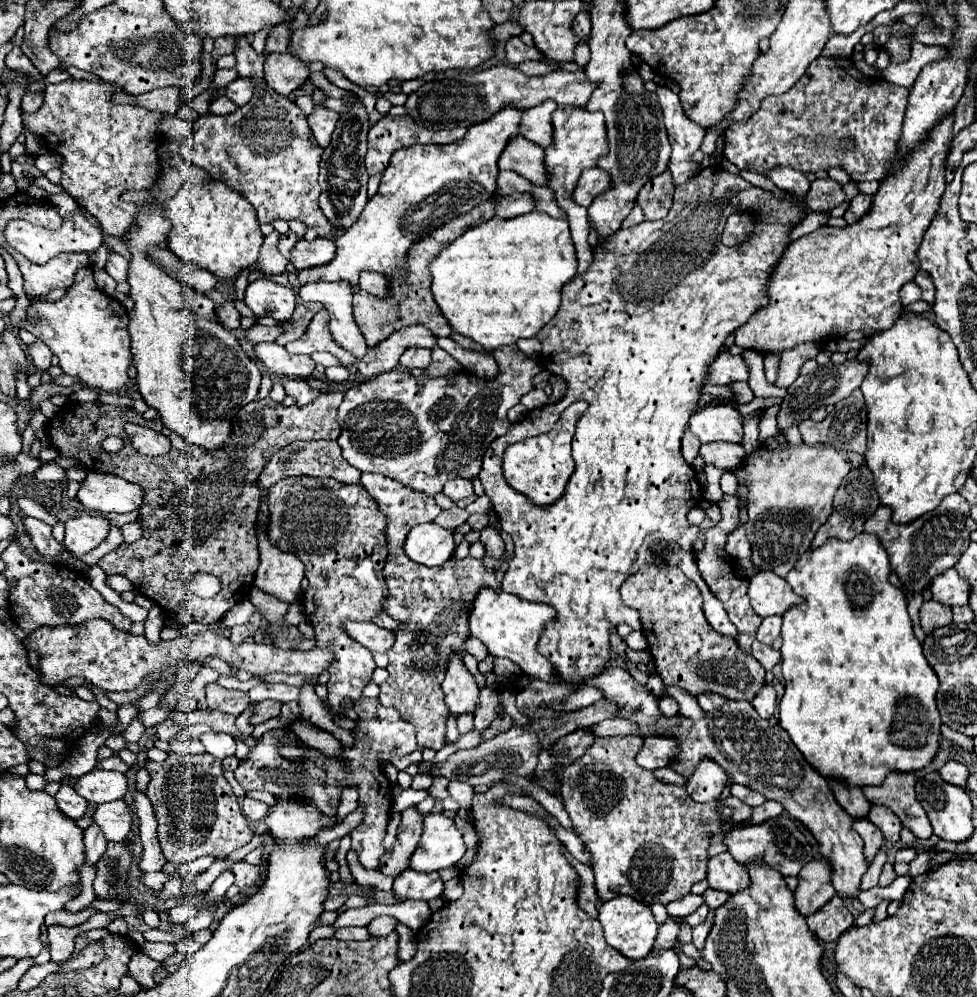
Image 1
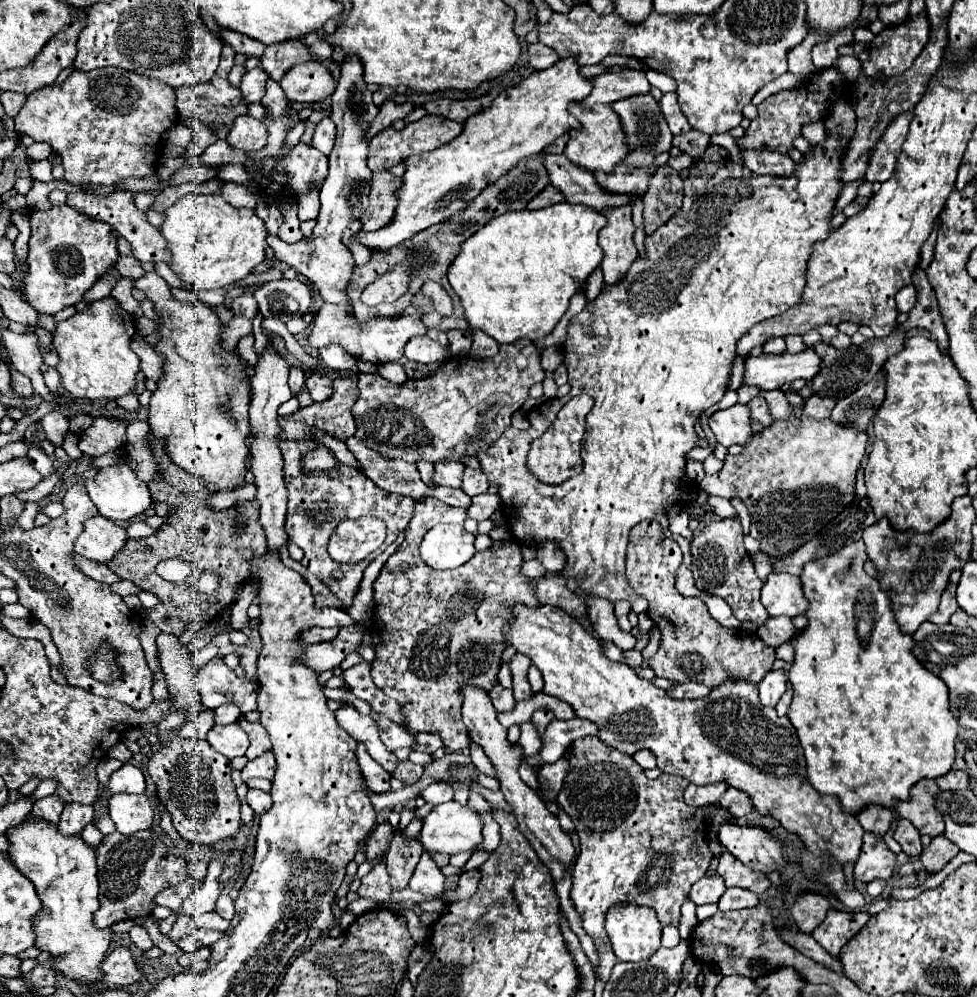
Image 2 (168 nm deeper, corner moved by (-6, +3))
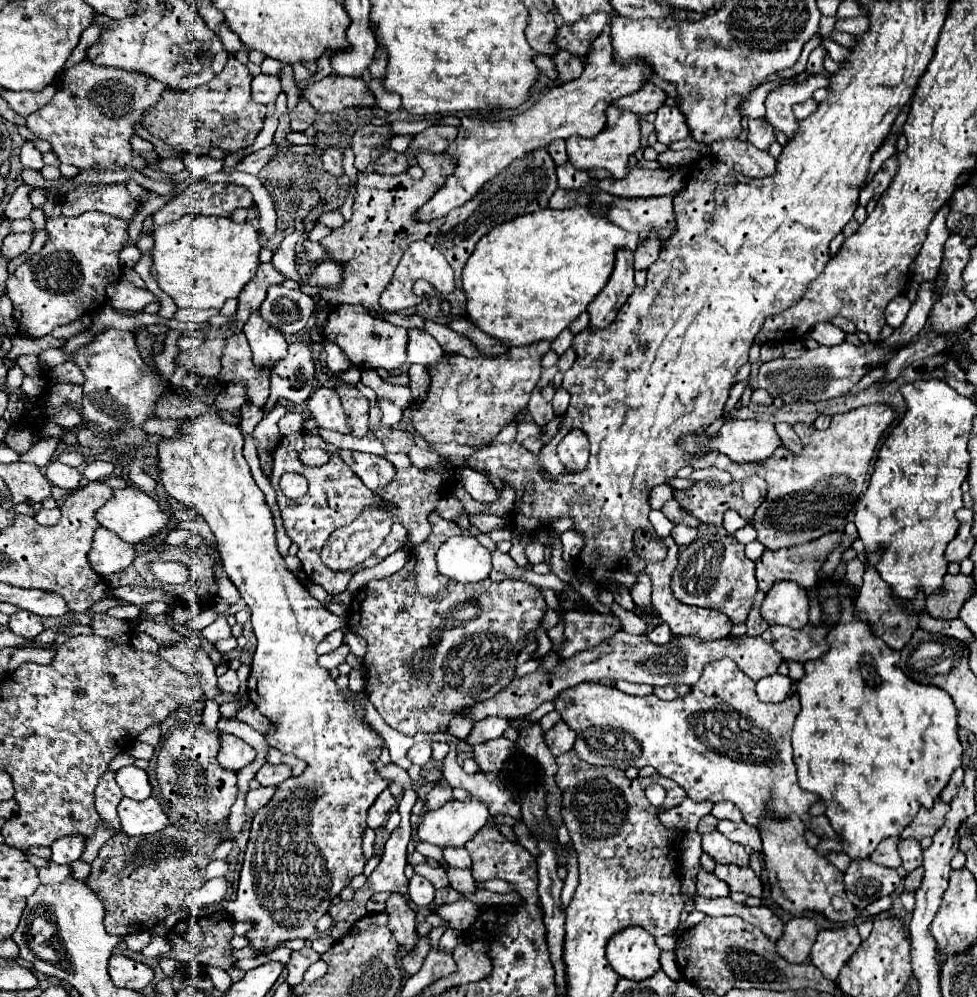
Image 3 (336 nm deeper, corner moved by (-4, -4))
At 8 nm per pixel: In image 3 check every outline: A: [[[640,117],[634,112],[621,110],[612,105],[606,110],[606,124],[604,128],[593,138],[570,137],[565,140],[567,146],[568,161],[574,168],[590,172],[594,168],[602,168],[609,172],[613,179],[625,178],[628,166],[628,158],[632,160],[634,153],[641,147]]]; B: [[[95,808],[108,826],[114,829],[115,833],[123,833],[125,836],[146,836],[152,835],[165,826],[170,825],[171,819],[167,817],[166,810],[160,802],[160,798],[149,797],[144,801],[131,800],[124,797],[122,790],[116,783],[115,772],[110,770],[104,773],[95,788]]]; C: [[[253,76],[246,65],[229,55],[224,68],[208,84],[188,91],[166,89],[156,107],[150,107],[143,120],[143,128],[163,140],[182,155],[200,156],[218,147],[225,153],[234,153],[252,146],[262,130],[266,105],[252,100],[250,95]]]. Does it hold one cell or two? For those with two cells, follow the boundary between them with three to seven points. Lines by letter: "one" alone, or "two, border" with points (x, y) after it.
A: one
B: two, border (123, 796), (116, 805), (116, 818), (119, 821), (121, 832)
C: one

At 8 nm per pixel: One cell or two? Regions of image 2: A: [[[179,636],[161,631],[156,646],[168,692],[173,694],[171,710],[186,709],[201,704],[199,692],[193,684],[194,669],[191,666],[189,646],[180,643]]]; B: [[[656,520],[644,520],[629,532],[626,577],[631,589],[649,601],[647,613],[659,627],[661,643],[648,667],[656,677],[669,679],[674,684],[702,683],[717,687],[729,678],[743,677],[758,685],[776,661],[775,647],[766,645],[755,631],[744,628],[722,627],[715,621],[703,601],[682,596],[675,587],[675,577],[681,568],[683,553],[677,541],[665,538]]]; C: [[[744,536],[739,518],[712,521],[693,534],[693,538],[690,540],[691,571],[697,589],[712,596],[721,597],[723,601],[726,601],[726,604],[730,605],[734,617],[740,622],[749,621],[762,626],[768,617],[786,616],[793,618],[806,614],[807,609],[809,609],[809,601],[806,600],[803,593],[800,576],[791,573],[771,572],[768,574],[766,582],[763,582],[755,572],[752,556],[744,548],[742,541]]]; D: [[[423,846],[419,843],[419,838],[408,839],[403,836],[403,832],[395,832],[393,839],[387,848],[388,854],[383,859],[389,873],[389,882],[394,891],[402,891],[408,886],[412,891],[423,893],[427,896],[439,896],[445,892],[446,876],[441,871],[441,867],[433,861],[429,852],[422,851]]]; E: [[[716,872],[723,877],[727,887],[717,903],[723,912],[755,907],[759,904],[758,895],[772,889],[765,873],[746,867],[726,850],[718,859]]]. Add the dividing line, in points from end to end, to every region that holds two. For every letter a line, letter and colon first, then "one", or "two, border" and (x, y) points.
A: one
B: one
C: two, border (763, 582), (760, 589), (760, 602), (769, 616)
D: two, border (422, 851), (415, 864), (415, 869), (409, 878), (409, 885)
E: two, border (727, 888), (741, 886), (758, 894)

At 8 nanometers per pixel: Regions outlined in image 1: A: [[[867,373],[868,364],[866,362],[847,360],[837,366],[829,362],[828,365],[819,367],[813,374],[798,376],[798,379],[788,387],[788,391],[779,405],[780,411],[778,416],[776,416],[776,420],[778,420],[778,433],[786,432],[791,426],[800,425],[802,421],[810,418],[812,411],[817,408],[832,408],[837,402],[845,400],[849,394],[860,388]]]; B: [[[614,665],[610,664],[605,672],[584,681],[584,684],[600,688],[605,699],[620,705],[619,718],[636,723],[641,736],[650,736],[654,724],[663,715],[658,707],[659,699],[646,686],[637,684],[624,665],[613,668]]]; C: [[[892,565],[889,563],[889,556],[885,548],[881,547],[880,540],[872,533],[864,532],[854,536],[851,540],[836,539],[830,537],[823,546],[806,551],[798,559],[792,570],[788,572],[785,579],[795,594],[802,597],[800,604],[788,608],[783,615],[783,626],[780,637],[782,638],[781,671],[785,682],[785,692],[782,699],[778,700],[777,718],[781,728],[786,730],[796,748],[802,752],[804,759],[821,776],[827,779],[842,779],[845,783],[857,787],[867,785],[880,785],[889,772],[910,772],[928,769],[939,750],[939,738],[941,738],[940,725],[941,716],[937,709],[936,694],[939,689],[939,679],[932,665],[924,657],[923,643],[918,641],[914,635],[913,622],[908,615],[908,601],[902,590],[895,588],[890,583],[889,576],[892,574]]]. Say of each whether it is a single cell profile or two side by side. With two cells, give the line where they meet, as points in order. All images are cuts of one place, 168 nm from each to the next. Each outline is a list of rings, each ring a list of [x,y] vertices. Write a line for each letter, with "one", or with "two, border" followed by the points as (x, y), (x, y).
A: one
B: one
C: one

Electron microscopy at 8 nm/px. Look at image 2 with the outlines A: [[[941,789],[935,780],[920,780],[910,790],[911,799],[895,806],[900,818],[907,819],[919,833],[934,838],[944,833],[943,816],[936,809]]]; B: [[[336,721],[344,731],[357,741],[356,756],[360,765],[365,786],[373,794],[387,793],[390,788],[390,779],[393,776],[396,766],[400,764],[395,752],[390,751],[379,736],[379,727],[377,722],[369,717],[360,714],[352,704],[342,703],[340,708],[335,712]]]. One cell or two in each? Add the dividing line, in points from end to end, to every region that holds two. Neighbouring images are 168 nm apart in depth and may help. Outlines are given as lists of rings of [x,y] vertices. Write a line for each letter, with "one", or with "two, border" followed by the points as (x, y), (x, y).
A: one
B: two, border (357, 742), (359, 741), (365, 747), (365, 750), (391, 775)

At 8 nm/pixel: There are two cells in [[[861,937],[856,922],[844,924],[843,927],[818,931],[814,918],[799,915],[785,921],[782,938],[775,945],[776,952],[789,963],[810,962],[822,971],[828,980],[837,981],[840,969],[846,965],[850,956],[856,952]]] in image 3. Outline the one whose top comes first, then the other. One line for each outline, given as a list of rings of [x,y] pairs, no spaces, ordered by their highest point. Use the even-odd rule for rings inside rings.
[[[799,915],[785,921],[782,938],[775,945],[776,952],[789,963],[808,962],[811,948],[818,936],[814,918]]]
[[[856,922],[843,927],[818,931],[815,944],[811,948],[808,962],[822,971],[828,980],[837,981],[840,969],[856,952],[861,937]]]

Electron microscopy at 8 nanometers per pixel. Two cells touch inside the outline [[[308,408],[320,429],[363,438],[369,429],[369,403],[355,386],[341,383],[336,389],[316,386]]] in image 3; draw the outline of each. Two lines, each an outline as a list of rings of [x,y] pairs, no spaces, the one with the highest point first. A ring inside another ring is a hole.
[[[341,383],[336,389],[342,403],[346,423],[355,438],[363,438],[369,429],[369,403],[355,386]]]
[[[316,386],[313,395],[308,398],[308,408],[320,429],[351,435],[339,394],[335,389]]]

